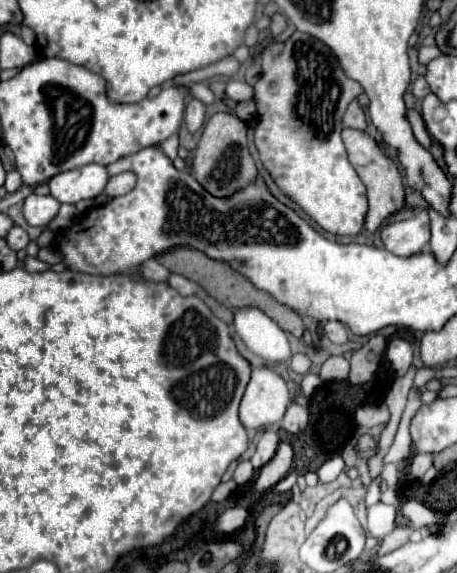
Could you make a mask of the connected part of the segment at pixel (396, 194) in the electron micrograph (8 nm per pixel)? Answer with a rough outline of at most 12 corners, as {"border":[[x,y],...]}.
{"border":[[342,129],[368,191],[364,229],[404,205],[402,177],[366,131]]}

